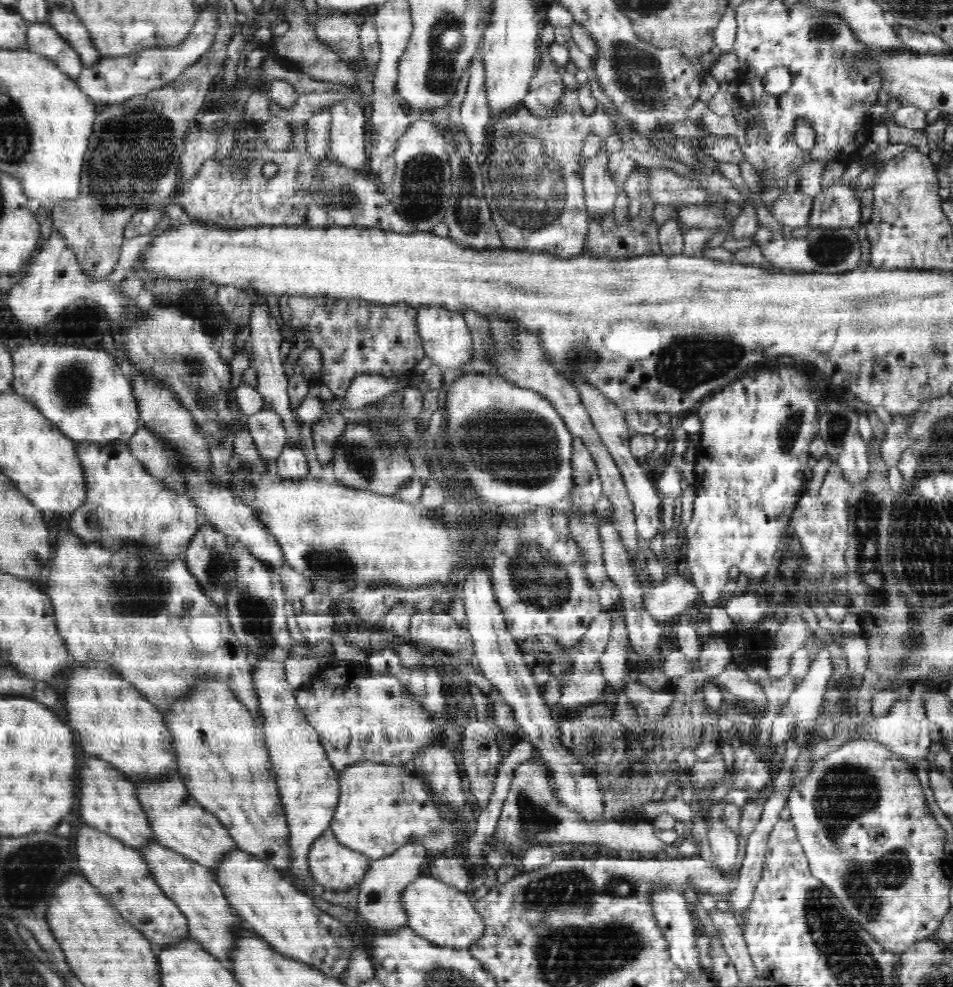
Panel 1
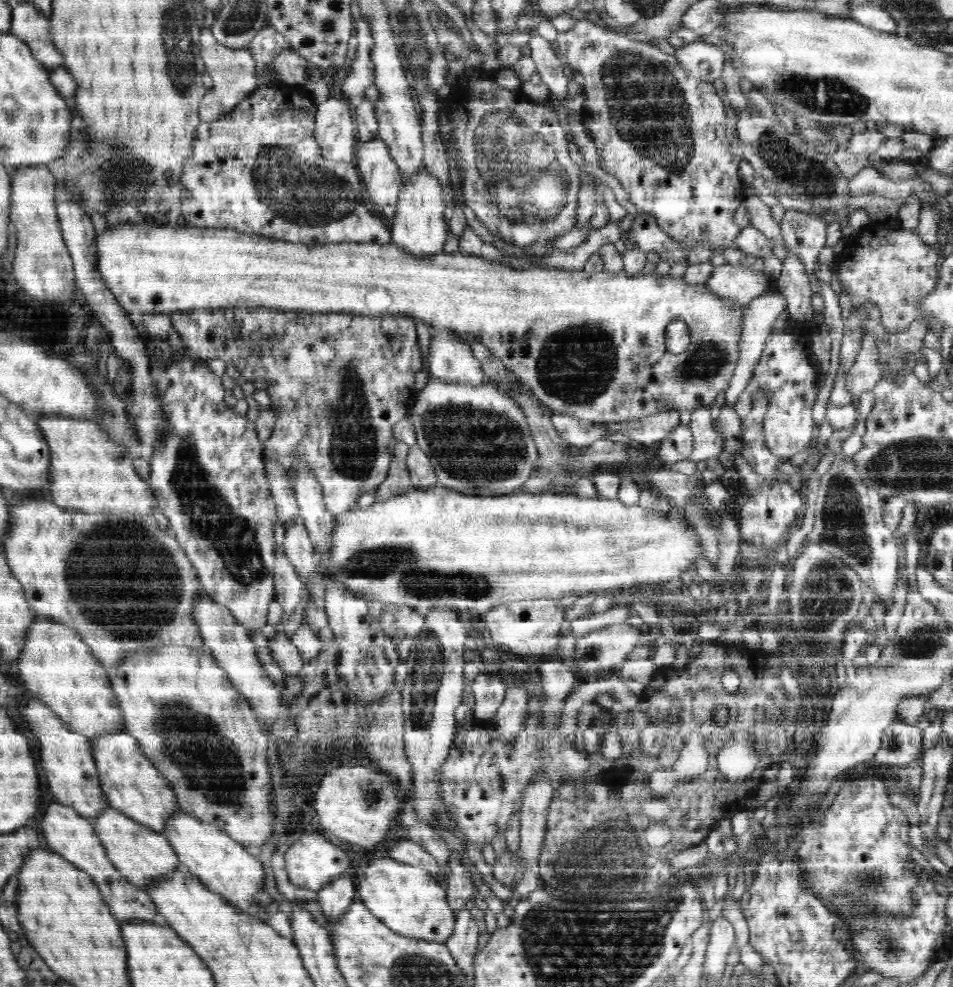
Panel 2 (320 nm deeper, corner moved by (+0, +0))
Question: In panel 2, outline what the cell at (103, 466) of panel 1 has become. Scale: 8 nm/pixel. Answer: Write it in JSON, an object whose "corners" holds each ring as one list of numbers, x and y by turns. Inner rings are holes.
{"corners":[[44,416,36,420,51,451,50,496,56,505,64,510,84,512,86,515,112,513,114,515,150,515,158,507,154,489,148,481,136,472,133,459,126,445,118,443,99,424,89,420]]}

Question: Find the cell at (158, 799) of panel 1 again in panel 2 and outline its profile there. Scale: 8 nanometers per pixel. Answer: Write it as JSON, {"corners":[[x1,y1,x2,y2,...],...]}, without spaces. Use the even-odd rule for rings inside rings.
{"corners":[[124,730,98,738,89,737,89,740,95,752,95,764,100,772,100,781,106,791,110,808,124,813,128,818,150,827,153,831,161,833,166,830,170,818,182,812,182,808,179,808,176,793,171,789,166,777,151,760,144,757,136,737,128,735]]}

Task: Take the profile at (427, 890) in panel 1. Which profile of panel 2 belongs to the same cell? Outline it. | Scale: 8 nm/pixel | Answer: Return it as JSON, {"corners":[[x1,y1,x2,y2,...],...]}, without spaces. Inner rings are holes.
{"corners":[[382,857,370,862,355,879,356,898,394,932,438,943,444,943,454,932,457,918,448,901,446,888,426,869]]}

